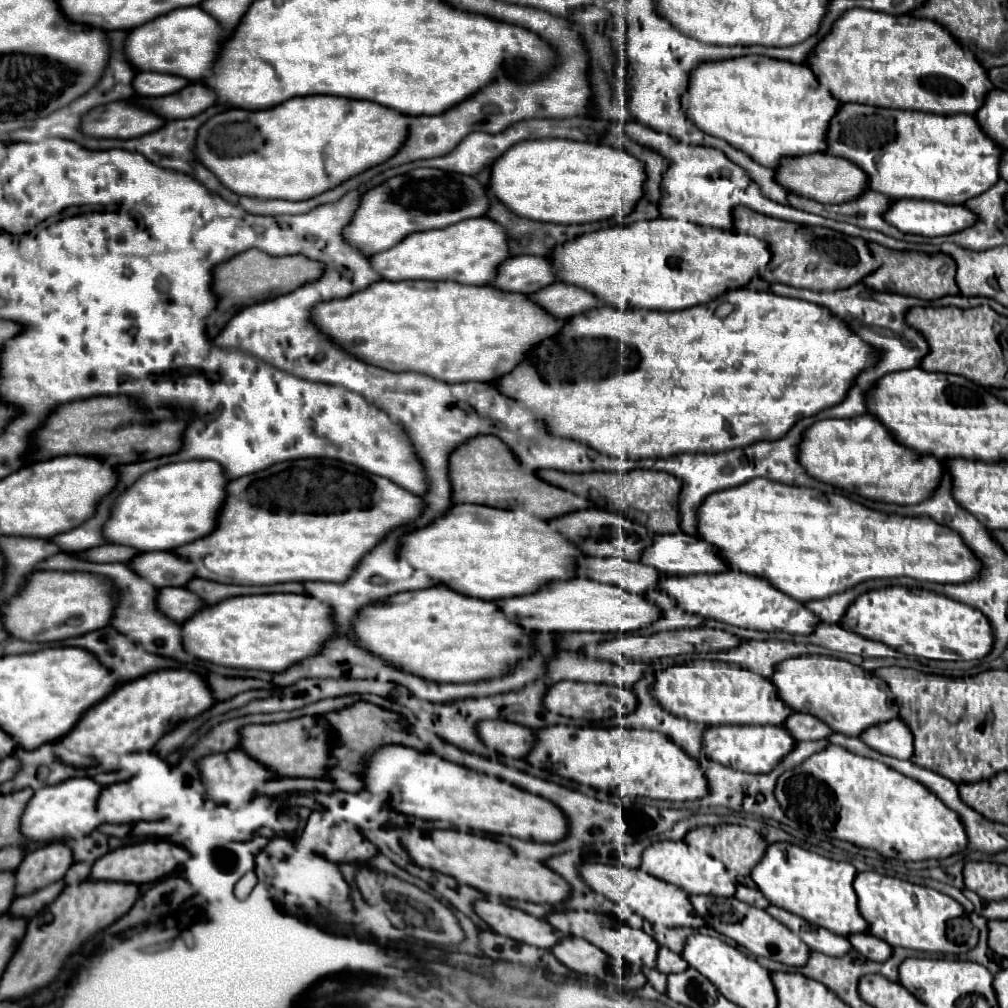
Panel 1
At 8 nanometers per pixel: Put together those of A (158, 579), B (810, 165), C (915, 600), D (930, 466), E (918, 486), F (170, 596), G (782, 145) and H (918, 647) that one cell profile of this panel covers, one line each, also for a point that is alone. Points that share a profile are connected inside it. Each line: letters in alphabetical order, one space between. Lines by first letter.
A
B
C H
D E
F
G

